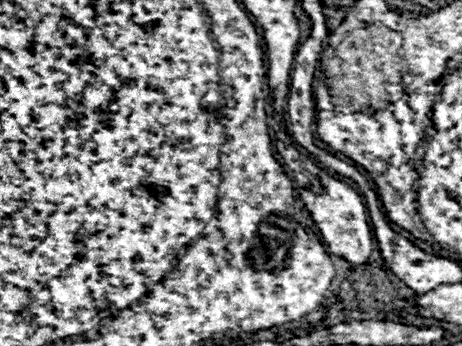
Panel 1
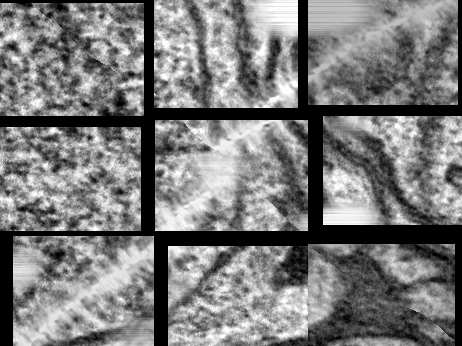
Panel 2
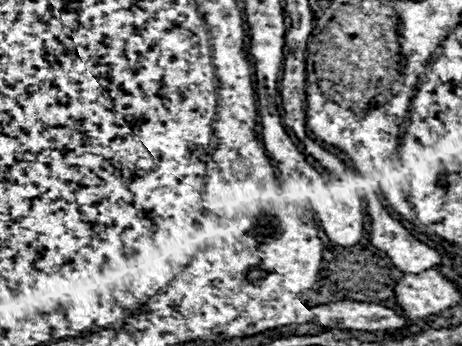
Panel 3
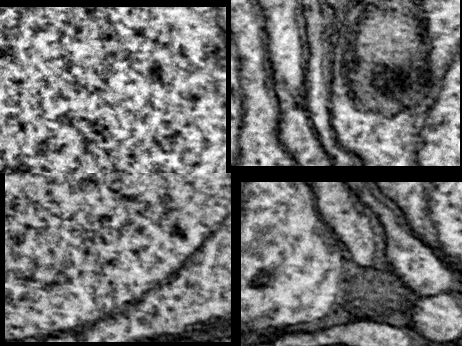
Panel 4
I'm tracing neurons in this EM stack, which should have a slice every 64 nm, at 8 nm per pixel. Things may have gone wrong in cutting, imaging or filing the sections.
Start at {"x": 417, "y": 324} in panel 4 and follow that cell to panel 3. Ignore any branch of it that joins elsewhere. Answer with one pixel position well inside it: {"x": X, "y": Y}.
{"x": 422, "y": 295}

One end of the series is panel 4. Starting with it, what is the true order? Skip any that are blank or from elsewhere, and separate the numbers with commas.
4, 3, 2, 1

